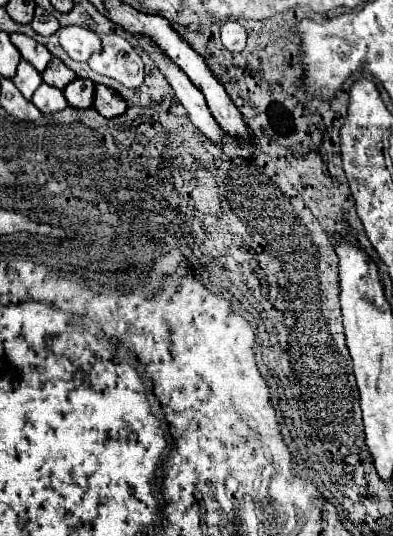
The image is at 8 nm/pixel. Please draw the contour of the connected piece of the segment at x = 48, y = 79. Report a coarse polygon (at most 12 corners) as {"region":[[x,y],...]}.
{"region":[[52,58],[42,80],[62,90],[76,74]]}

